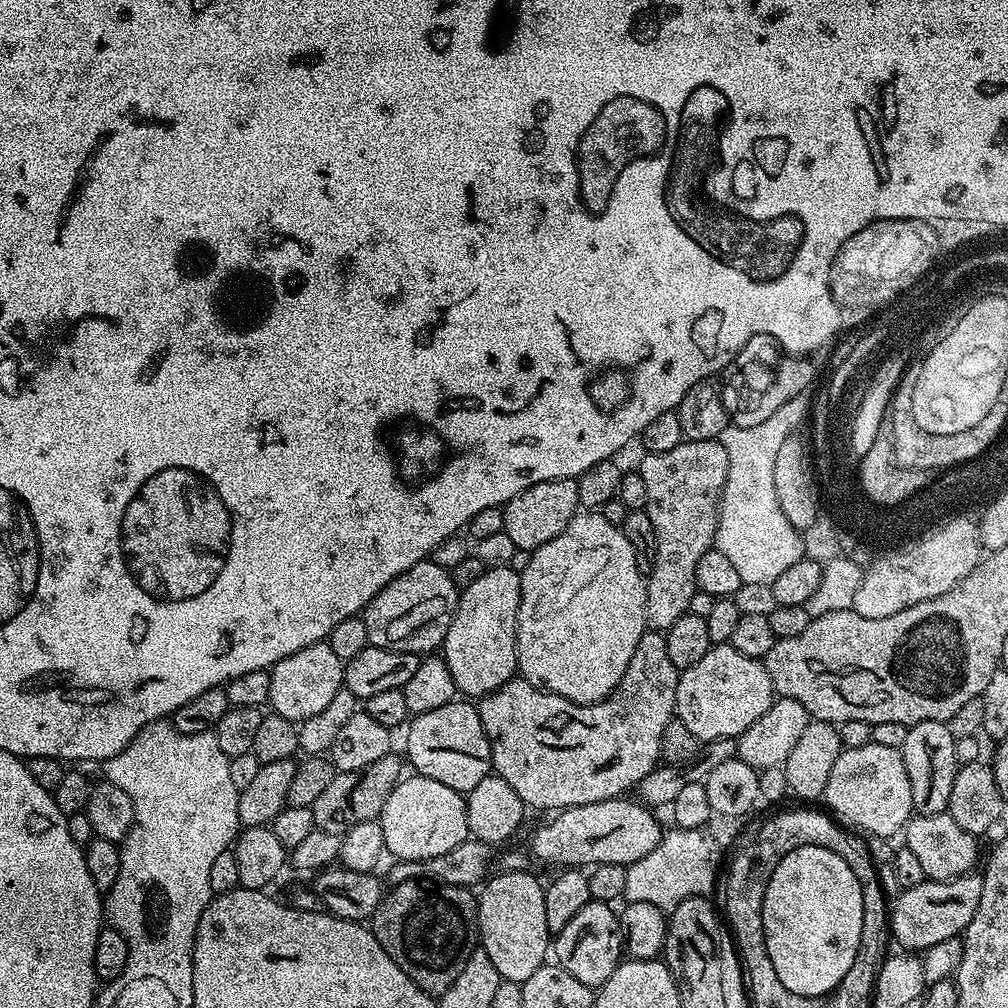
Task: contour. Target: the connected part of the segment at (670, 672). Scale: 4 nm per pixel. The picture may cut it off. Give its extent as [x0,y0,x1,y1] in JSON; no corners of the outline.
[478,630,681,810]

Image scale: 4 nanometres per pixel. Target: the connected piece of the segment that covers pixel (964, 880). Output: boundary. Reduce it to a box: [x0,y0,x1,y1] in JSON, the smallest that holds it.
[890,870,983,954]

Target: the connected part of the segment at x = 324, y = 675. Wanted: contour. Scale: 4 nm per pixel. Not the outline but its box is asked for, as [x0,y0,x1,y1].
[268,642,345,722]

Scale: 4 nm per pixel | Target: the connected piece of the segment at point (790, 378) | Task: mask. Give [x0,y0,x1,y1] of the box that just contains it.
[720,334,812,428]

